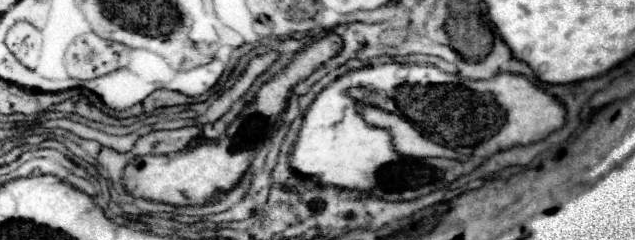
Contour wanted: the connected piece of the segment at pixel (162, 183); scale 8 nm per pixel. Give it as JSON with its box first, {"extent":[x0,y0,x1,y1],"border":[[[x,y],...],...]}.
{"extent":[125,139,253,205],"border":[[[231,139],[205,141],[201,145],[177,151],[177,155],[143,155],[133,159],[125,167],[125,189],[133,197],[143,197],[169,205],[205,205],[205,201],[215,201],[219,193],[233,189],[243,173],[247,171],[253,153],[231,153]]]}

